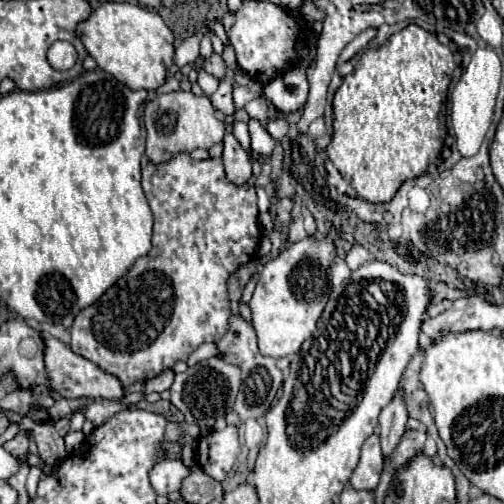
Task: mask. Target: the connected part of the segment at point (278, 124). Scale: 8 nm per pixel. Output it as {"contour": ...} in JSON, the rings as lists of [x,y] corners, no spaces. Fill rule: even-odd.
{"contour":[[[273,119],[273,121],[267,123],[267,131],[271,133],[271,137],[273,137],[275,141],[279,141],[279,139],[287,133],[287,129],[289,129],[289,125],[287,125],[287,121],[283,121],[283,119]]]}

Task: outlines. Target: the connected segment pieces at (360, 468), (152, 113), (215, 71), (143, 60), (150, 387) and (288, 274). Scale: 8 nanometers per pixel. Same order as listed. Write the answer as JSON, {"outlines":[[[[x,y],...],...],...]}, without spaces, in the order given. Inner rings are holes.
{"outlines":[[[[371,435],[361,449],[361,459],[359,465],[355,467],[353,475],[351,475],[351,487],[355,489],[367,489],[367,491],[375,491],[377,483],[379,483],[379,475],[383,471],[383,461],[381,461],[381,443],[379,443],[379,435]]],[[[171,91],[165,95],[157,95],[147,103],[143,111],[143,121],[147,129],[147,159],[151,163],[167,163],[179,153],[191,153],[195,149],[211,149],[215,143],[223,141],[225,123],[213,115],[211,101],[203,97],[195,97],[187,91]]],[[[213,53],[211,57],[207,57],[207,59],[203,61],[203,69],[205,69],[207,73],[215,75],[219,81],[225,77],[225,63],[223,63],[221,55],[217,55],[217,53]]],[[[103,1],[97,9],[93,9],[87,21],[77,25],[77,37],[105,73],[113,75],[131,89],[155,91],[165,83],[169,67],[175,65],[175,39],[171,29],[159,13],[141,5]]],[[[167,369],[167,371],[163,371],[161,375],[157,375],[155,379],[147,381],[145,391],[147,391],[147,393],[151,393],[151,391],[161,393],[161,391],[165,391],[165,389],[169,389],[169,387],[171,387],[173,379],[175,379],[175,371],[173,371],[173,369]]],[[[309,235],[299,243],[291,243],[277,259],[259,269],[257,287],[249,303],[253,311],[253,329],[259,339],[259,351],[273,359],[293,355],[303,341],[311,337],[323,307],[329,299],[327,269],[335,261],[335,243],[331,237]]]]}

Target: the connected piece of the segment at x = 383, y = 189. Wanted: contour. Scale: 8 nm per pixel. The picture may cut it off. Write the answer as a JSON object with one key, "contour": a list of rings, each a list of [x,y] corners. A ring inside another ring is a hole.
{"contour":[[[407,25],[381,47],[367,49],[357,61],[355,71],[343,77],[333,99],[333,139],[327,155],[335,169],[351,181],[359,197],[369,203],[389,203],[405,181],[421,177],[429,165],[437,163],[447,135],[445,105],[453,71],[453,51],[439,43],[433,33],[417,25]]]}

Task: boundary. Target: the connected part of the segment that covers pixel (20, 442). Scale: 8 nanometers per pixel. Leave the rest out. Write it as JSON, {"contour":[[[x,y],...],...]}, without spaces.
{"contour":[[[21,429],[21,431],[19,431],[11,441],[7,441],[3,447],[5,447],[11,455],[23,459],[25,453],[27,453],[27,447],[29,447],[29,431]]]}

